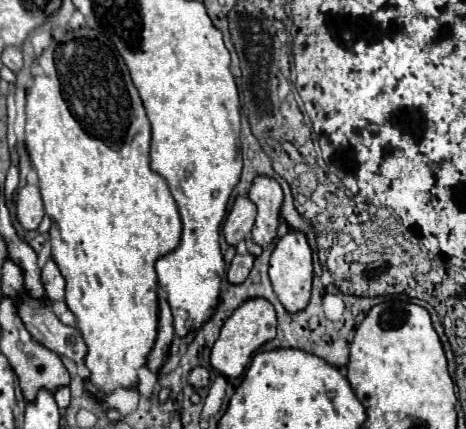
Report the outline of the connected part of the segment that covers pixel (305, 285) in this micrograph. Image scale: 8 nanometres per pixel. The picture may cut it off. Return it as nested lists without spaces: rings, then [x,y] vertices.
[[[288,231],[278,243],[270,257],[270,281],[274,287],[274,293],[278,295],[280,303],[288,313],[302,311],[310,301],[310,289],[312,289],[312,251],[306,243],[306,235],[300,231]]]

